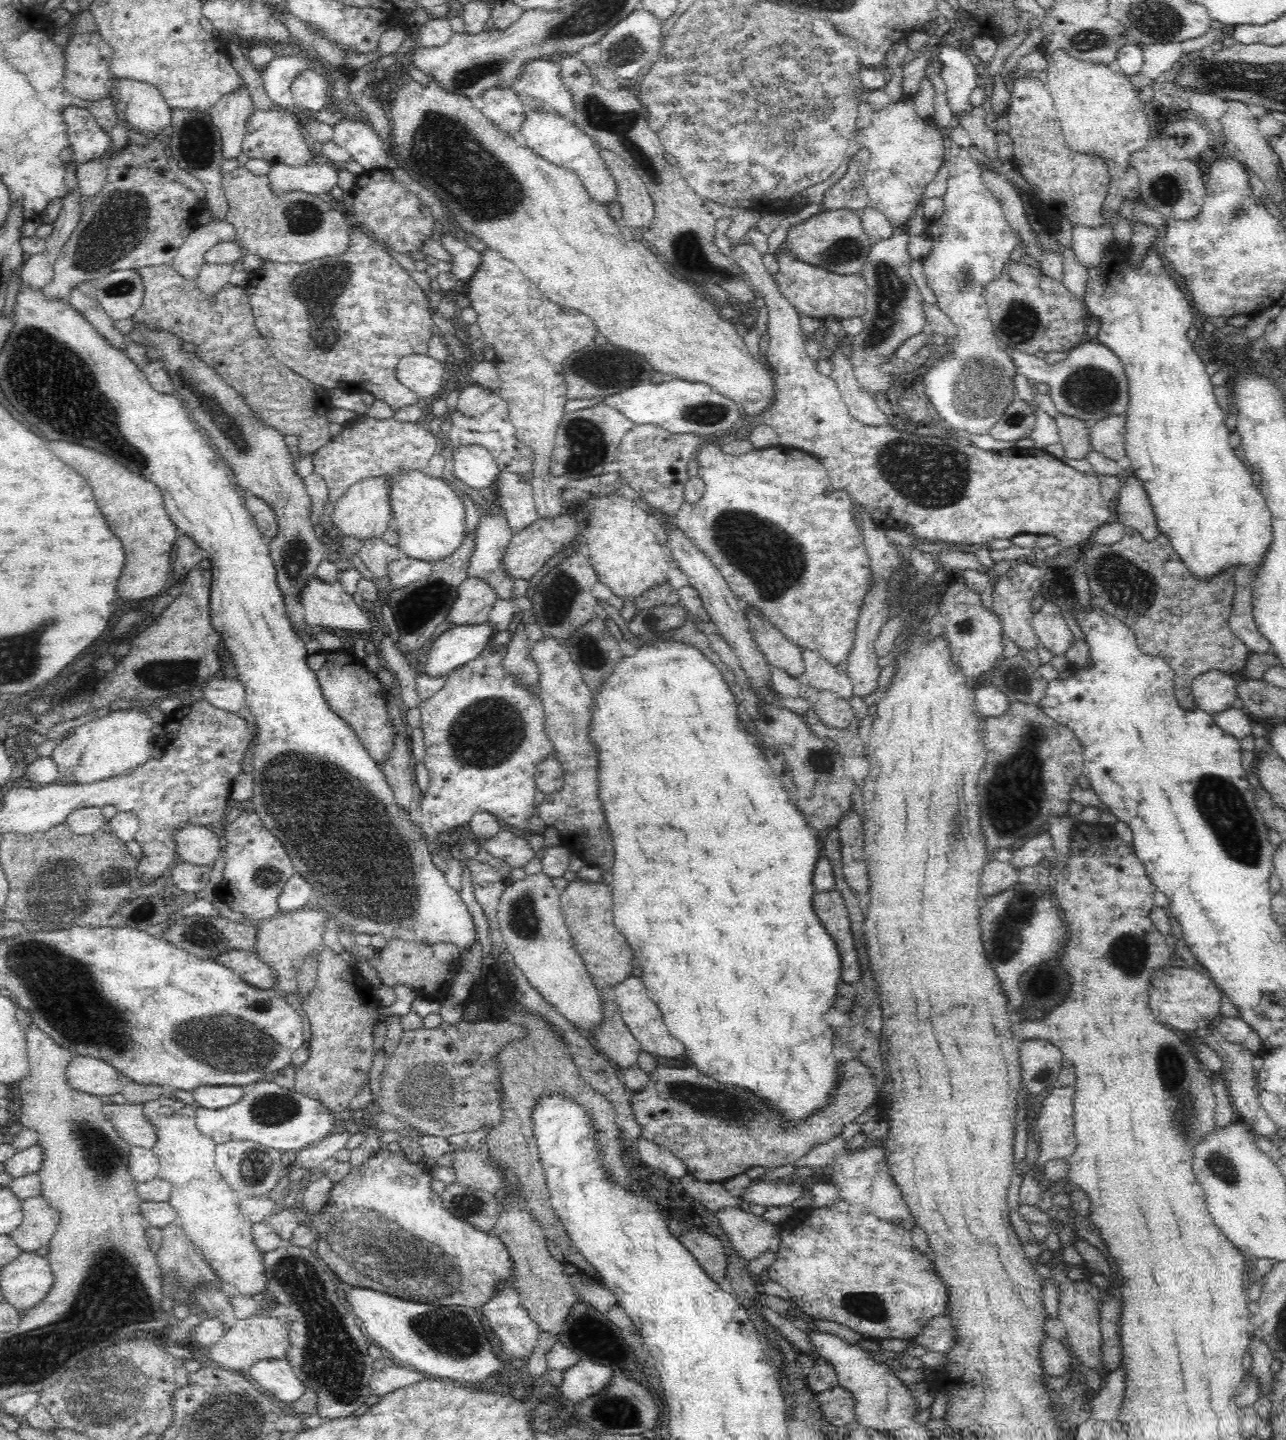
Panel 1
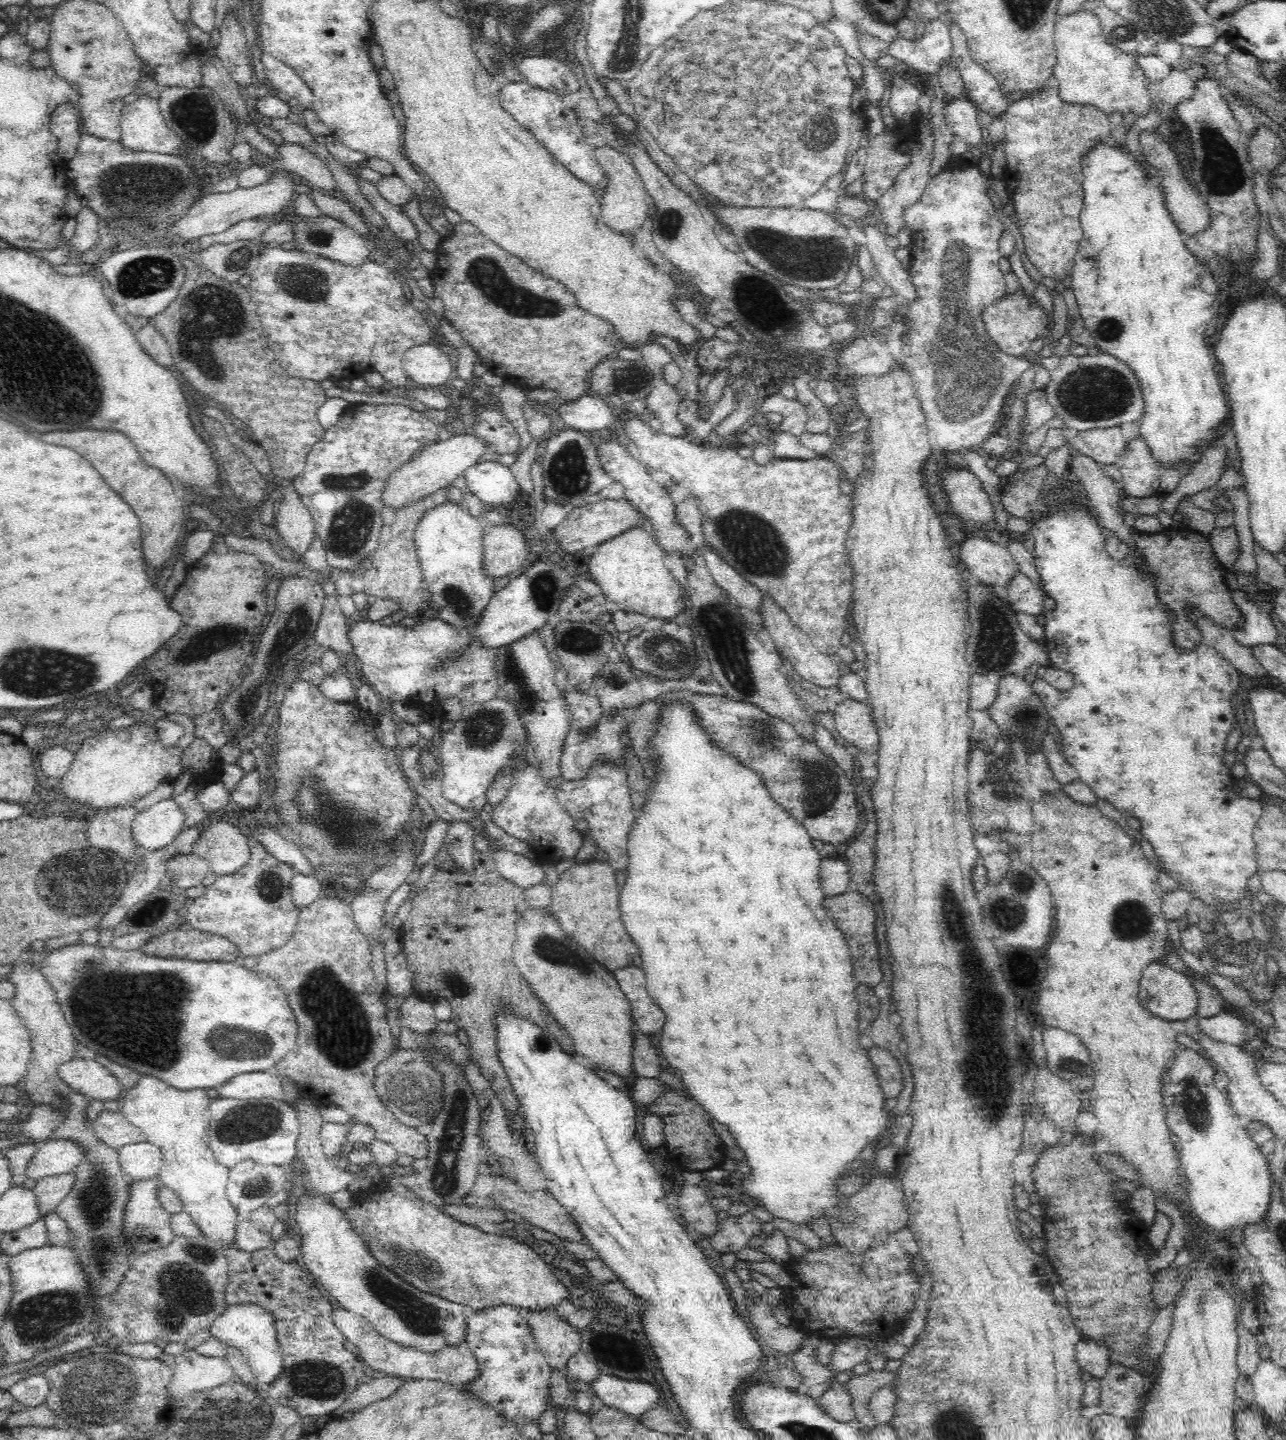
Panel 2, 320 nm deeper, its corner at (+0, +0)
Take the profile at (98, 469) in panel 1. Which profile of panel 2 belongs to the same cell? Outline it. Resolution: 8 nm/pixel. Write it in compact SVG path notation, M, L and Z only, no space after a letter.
M74 430L74 432L46 432L42 434L44 442L56 446L68 446L78 450L92 466L102 474L106 484L124 498L138 514L142 524L142 544L146 564L156 568L162 566L174 554L176 542L180 538L184 512L182 503L174 494L171 479L159 468L148 466L136 450L134 443L123 433L108 430Z

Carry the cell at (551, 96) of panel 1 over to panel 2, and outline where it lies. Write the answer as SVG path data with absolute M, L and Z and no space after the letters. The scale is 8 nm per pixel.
M550 56L524 57L516 62L523 80L538 88L556 91L563 96L580 91L574 69Z

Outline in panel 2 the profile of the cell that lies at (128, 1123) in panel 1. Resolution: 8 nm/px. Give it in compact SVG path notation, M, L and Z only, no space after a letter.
M101 1111L94 1123L91 1124L92 1131L97 1136L99 1142L110 1147L111 1149L119 1149L127 1144L134 1144L146 1141L146 1135L142 1131L130 1124L126 1117L120 1111Z

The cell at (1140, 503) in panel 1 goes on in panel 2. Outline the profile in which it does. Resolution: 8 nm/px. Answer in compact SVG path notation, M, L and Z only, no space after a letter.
M1141 435L1126 443L1124 454L1115 465L1123 474L1121 486L1125 495L1144 498L1157 494L1161 464L1152 456Z

